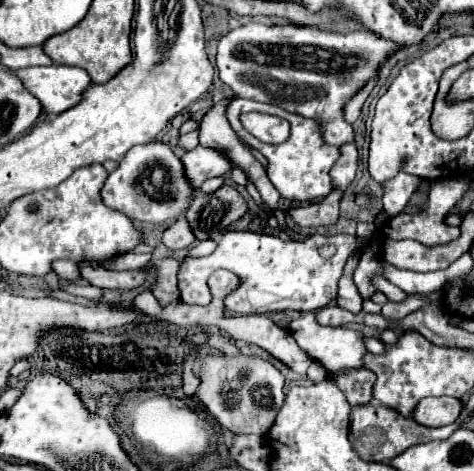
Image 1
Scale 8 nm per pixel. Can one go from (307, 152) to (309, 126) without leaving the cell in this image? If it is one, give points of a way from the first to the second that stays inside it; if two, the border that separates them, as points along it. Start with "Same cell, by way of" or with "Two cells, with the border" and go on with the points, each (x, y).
Same cell, by way of (300, 144)

